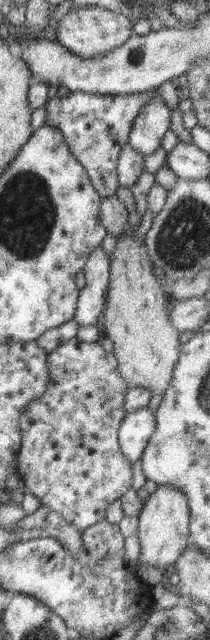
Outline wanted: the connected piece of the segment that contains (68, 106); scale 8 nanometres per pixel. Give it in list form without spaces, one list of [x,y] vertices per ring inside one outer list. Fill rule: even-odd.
[[[71,92],[69,96],[55,96],[45,104],[47,126],[61,132],[69,152],[85,168],[93,188],[97,189],[102,197],[115,195],[119,188],[117,162],[123,146],[128,143],[133,120],[141,112],[141,108],[157,96],[158,92],[125,95]]]

